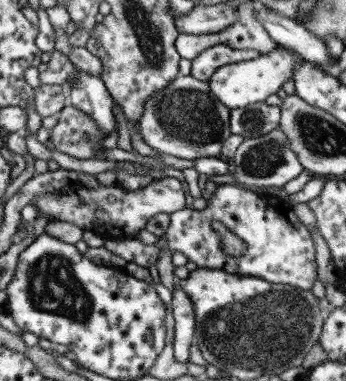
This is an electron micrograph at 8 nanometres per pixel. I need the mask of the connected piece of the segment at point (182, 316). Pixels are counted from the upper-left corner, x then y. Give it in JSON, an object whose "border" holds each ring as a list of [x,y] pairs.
{"border":[[[174,279],[171,301],[171,311],[174,319],[173,325],[173,356],[176,361],[184,363],[188,361],[189,347],[193,344],[194,307],[188,300],[188,296],[182,291],[182,285],[178,279]]]}

